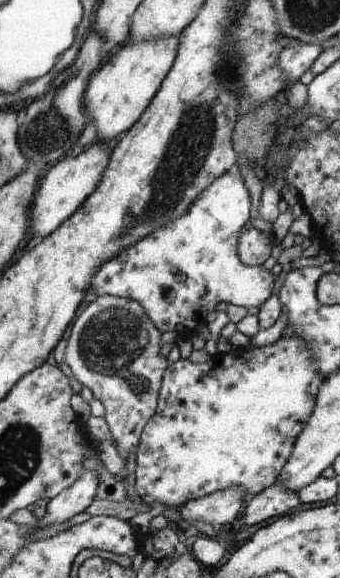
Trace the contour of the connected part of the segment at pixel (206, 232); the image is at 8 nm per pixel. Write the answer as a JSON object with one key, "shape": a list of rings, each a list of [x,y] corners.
{"shape":[[[225,173],[183,216],[177,217],[139,243],[123,251],[117,258],[105,263],[92,279],[91,291],[96,294],[112,294],[134,298],[139,301],[160,329],[160,332],[177,332],[178,336],[193,338],[207,324],[207,316],[219,302],[241,305],[245,308],[263,306],[273,296],[275,276],[263,265],[246,265],[238,249],[240,236],[247,220],[251,219],[251,194],[243,179]]]}

